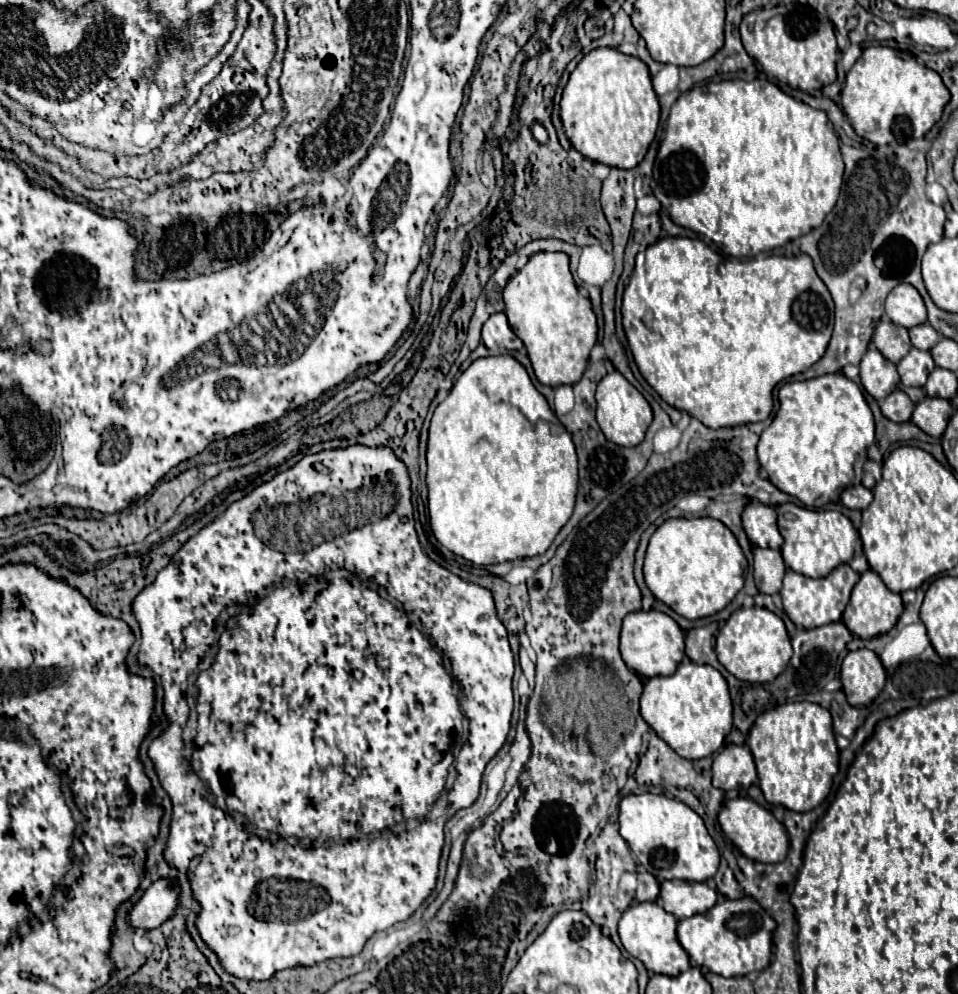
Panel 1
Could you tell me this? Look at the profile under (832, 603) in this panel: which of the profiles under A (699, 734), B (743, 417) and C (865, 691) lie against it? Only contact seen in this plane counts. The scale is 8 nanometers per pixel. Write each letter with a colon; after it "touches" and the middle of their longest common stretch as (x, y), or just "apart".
A: apart
B: apart
C: apart

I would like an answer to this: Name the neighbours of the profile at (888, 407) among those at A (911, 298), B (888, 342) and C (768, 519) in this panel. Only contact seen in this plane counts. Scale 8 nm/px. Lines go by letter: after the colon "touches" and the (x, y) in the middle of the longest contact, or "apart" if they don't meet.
A: apart
B: apart
C: apart

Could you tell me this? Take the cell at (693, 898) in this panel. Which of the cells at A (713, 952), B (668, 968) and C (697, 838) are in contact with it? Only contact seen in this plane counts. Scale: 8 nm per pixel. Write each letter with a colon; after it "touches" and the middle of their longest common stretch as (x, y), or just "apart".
A: touches (699, 912)
B: touches (667, 911)
C: touches (684, 880)

